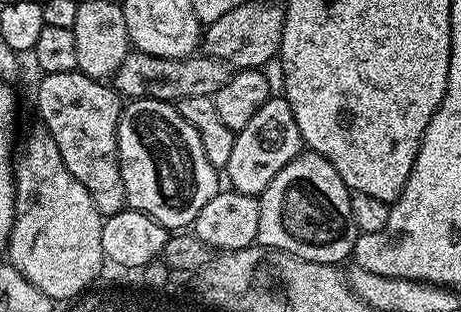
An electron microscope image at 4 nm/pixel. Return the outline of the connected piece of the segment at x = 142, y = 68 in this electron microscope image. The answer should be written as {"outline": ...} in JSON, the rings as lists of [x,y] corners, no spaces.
{"outline":[[[131,50],[124,57],[120,69],[112,76],[113,86],[127,100],[159,99],[177,104],[184,97],[212,97],[228,85],[232,74],[229,63],[213,59],[205,53],[195,53],[186,59],[161,59],[143,51]]]}

